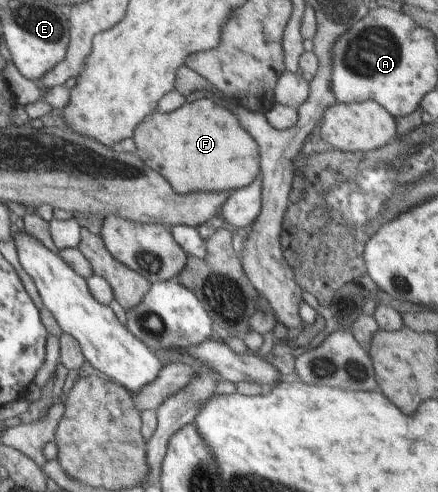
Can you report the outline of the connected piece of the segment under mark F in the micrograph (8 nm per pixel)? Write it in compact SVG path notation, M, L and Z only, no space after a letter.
M201 98L173 110L148 114L135 128L132 137L136 146L137 158L145 162L147 168L156 170L173 190L185 195L198 192L230 192L249 186L260 174L260 149L255 138L243 130L239 118L227 110L223 104Z

